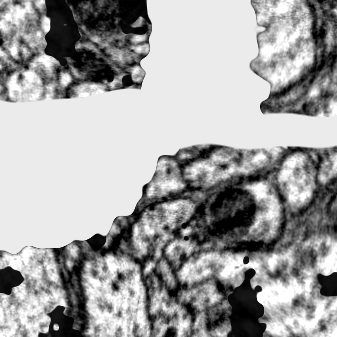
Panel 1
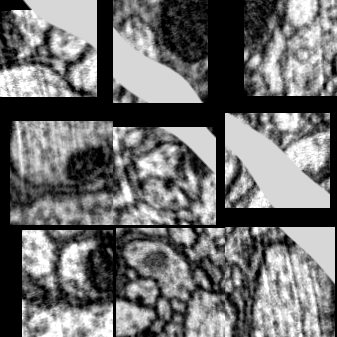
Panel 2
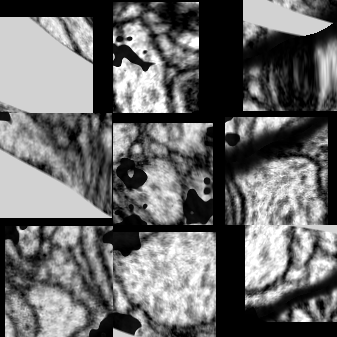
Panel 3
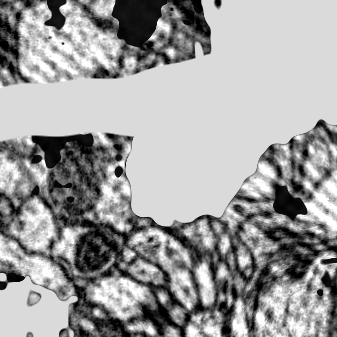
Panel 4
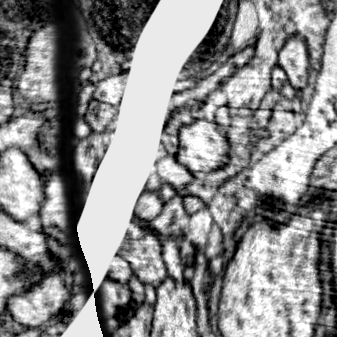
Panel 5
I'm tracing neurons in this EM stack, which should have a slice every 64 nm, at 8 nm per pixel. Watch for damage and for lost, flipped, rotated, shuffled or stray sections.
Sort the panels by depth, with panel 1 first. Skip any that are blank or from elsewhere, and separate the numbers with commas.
1, 2, 5, 4, 3

